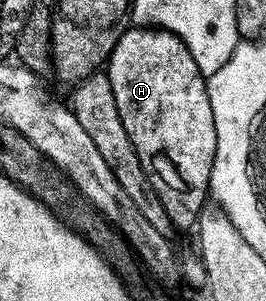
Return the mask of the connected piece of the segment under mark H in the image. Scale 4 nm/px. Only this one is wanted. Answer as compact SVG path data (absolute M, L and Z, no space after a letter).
M131 26L111 51L105 65L105 73L112 83L118 113L129 140L140 158L141 166L159 196L165 213L176 229L196 227L199 213L209 198L211 171L217 148L217 126L213 122L213 106L209 106L207 77L197 70L193 54L181 42L181 38L163 28Z

